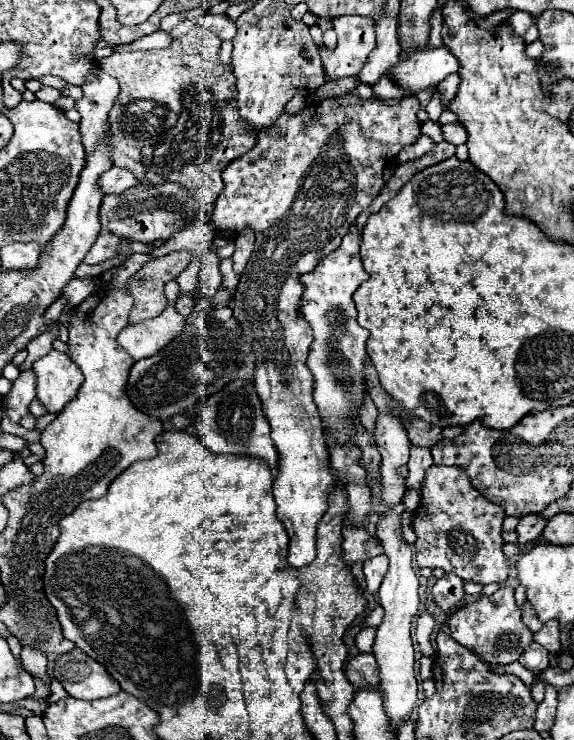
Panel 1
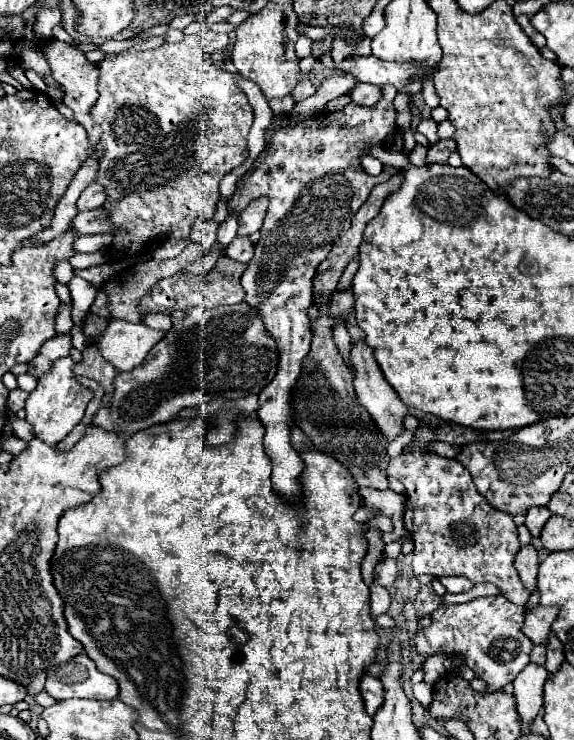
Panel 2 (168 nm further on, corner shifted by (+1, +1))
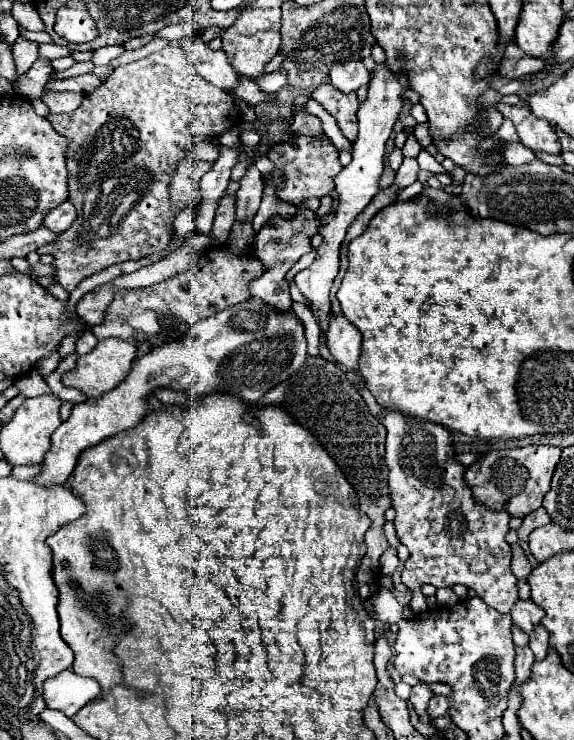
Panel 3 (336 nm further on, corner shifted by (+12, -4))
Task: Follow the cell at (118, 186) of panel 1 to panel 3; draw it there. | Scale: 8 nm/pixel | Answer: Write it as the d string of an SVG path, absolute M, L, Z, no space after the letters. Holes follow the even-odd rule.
M66 200L62 202L58 208L48 212L48 218L44 218L44 226L48 230L56 230L56 232L64 232L70 228L70 224L76 220L76 210L74 206Z

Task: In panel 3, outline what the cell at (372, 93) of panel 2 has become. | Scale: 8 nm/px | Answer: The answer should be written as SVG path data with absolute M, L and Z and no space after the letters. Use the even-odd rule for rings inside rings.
M320 84L312 94L312 100L316 100L318 104L322 104L322 108L332 114L338 122L338 128L342 130L342 134L354 142L358 136L358 120L356 120L356 112L358 112L358 98L356 94L344 94L340 90L336 90L332 84Z

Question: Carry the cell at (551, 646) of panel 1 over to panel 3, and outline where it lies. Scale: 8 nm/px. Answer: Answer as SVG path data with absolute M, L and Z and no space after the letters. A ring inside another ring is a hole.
M516 600L510 616L512 616L514 624L518 624L526 634L530 634L534 630L534 626L540 624L544 610L540 606L536 606L532 600Z

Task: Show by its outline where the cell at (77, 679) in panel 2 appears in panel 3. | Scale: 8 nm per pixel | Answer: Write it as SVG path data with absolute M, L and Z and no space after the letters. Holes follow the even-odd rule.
M64 670L58 676L44 682L44 700L52 710L64 712L72 718L82 706L100 694L100 686L92 678L82 678L72 670Z

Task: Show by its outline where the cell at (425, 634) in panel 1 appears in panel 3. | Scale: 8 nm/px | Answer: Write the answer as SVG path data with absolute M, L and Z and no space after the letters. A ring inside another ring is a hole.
M416 684L414 688L412 688L412 692L410 692L410 702L414 704L414 708L416 708L416 712L418 712L418 716L420 716L420 722L424 722L424 724L430 724L428 722L428 718L426 718L426 704L428 704L428 700L432 698L432 692L428 690L428 686L426 684Z

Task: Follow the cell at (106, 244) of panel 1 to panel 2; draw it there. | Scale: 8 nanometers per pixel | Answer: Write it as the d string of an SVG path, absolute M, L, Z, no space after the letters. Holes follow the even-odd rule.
M73 277L71 283L69 283L69 291L71 291L71 297L73 297L73 307L71 307L73 323L83 325L83 319L85 319L89 307L93 305L95 295L97 295L97 287L93 287L91 283L87 283L81 277Z

